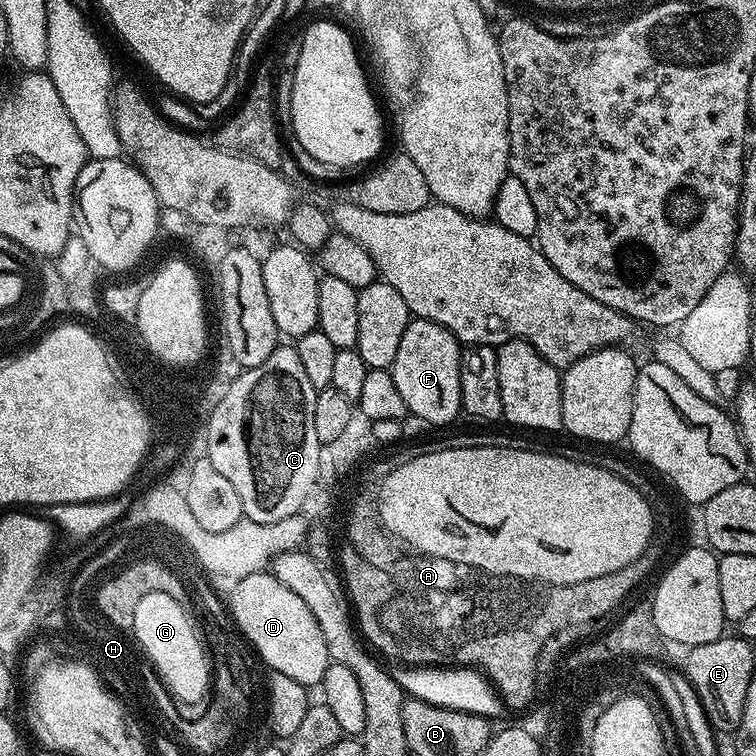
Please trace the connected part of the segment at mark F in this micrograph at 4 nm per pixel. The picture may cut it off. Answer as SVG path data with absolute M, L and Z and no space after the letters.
M409 319L406 334L398 346L398 358L390 369L394 386L402 393L409 413L428 424L448 424L461 415L460 354L462 345L449 328L429 320Z

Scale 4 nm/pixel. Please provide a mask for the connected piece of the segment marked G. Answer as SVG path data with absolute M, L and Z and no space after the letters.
M146 594L145 605L136 607L136 633L146 651L152 652L153 660L158 662L168 696L181 705L196 704L209 695L213 673L210 660L208 664L208 656L204 653L204 644L180 603L170 594Z

